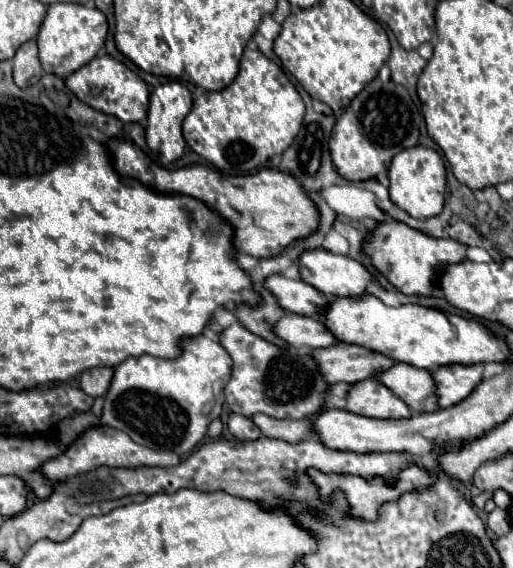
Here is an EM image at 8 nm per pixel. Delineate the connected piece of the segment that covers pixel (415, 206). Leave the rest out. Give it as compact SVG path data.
M414 146L410 150L402 150L392 158L390 170L390 198L402 210L406 210L414 218L432 218L442 212L444 194L446 194L446 170L440 154L426 146Z

